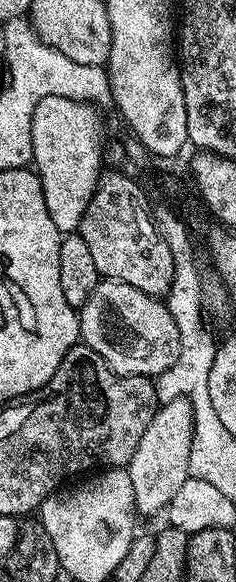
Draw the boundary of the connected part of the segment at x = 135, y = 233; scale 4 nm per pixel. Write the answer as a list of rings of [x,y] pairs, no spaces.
[[[107,170],[98,181],[98,188],[88,201],[88,209],[80,221],[77,234],[84,237],[88,250],[92,252],[92,261],[96,264],[102,279],[115,279],[132,285],[144,293],[155,297],[166,297],[173,281],[173,259],[169,245],[163,241],[153,225],[150,215],[151,201],[147,198],[147,188],[141,187],[130,175],[121,175],[118,171]]]

